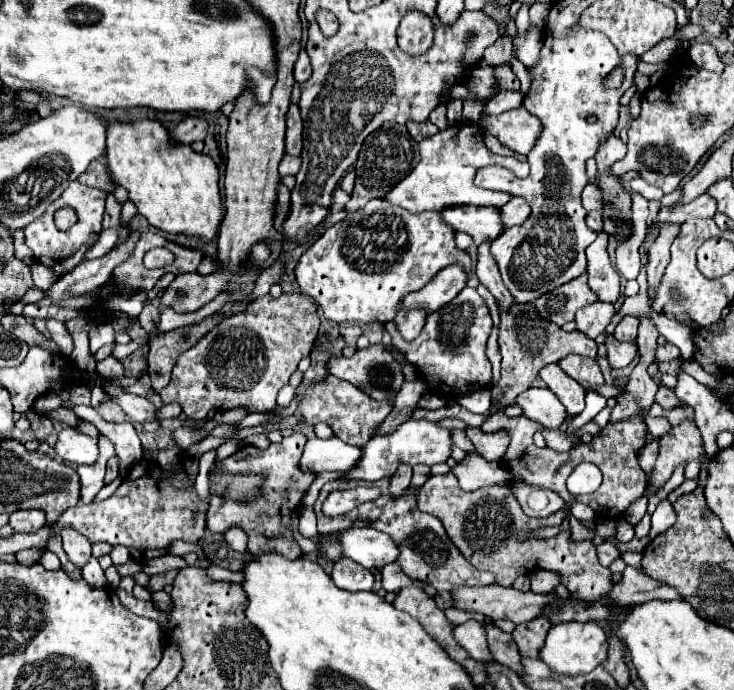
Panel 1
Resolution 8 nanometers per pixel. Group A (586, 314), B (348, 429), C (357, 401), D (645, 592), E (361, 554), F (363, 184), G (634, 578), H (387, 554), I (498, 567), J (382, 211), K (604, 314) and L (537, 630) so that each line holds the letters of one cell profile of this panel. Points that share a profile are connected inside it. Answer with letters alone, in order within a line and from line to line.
A K
B C
D G
E H
F
I
J
L

